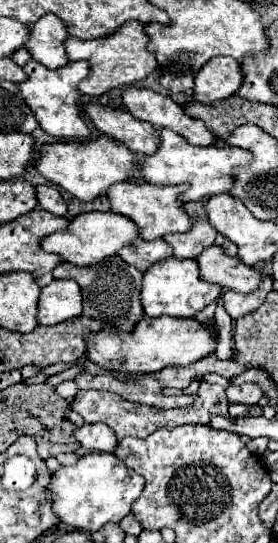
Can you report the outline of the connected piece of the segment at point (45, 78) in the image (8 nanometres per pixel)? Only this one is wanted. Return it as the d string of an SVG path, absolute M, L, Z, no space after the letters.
M31 60L23 66L23 70L29 74L29 80L19 84L19 90L25 98L25 102L29 104L29 108L35 112L37 120L39 120L39 126L55 136L55 138L63 138L63 140L87 140L89 138L89 128L87 128L87 122L83 118L83 106L79 102L79 82L83 78L89 76L89 62L69 62L67 66L63 68L57 68L57 70L49 70L45 68L43 64Z

